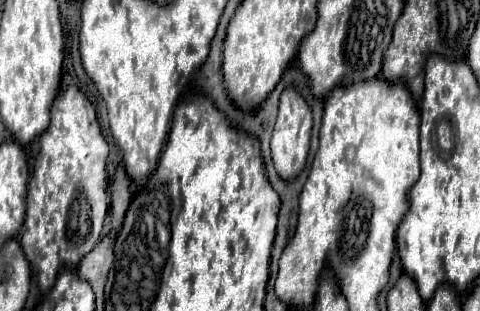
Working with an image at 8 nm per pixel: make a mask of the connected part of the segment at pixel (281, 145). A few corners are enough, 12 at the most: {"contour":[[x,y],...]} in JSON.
{"contour":[[295,88],[281,94],[271,138],[283,180],[305,168],[311,108]]}

